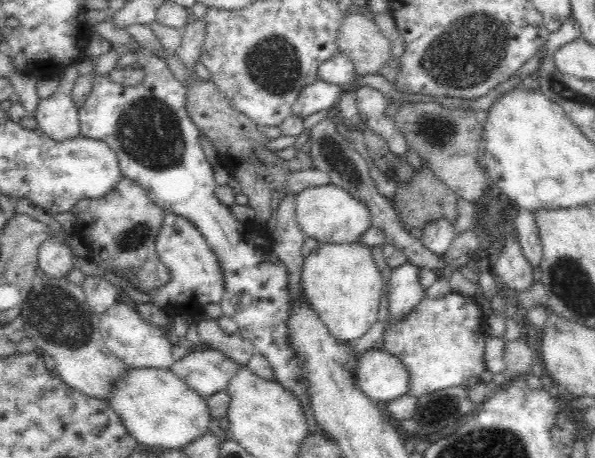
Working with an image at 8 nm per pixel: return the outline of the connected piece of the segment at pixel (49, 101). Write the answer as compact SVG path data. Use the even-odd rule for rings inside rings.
M75 63L67 65L60 74L56 91L49 98L39 100L37 105L34 117L38 129L55 142L80 136L78 106L71 97L71 90L77 78Z

